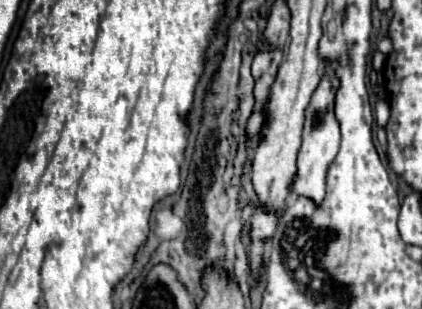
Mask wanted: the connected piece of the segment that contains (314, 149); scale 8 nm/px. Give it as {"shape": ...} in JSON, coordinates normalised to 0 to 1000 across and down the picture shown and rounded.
{"shape":[[[768,204],[768,243],[735,320],[735,340],[725,353],[725,398],[716,424],[716,476],[706,489],[706,579],[697,586],[697,631],[720,631],[758,657],[768,644],[768,579],[773,579],[773,547],[791,521],[801,476],[806,476],[806,405],[791,379],[791,314],[806,275],[806,256],[791,236],[791,217],[782,204]]]}

